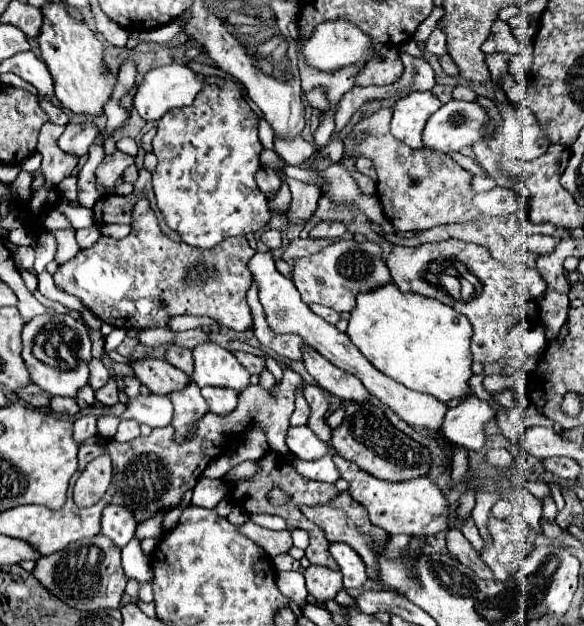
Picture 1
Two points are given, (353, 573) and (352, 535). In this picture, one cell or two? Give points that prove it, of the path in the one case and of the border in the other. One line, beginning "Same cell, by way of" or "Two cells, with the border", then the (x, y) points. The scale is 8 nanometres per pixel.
Two cells, with the border (331, 543), (344, 543), (348, 546), (351, 546), (362, 557), (362, 560), (366, 565), (366, 572), (369, 579)

